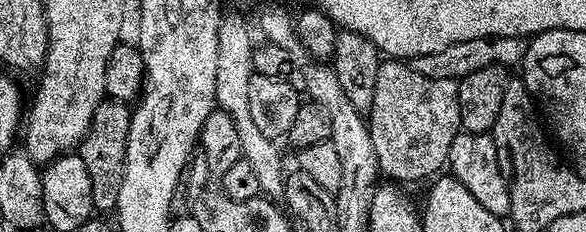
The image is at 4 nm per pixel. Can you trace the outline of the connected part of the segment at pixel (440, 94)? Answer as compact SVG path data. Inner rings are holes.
M401 60L382 61L367 123L378 168L386 179L397 184L432 179L446 169L451 140L462 133L457 82L423 76Z

